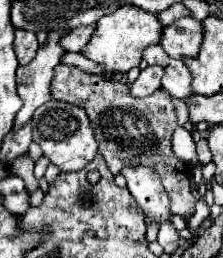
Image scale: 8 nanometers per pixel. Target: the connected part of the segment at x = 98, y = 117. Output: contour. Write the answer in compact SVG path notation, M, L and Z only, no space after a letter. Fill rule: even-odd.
M59 64L53 74L51 96L61 102L77 104L77 108L87 112L97 136L99 154L105 158L113 174L119 174L121 168L131 168L133 164L149 166L163 180L163 188L171 198L171 212L187 218L195 212L195 198L189 190L189 166L183 164L171 150L171 134L177 128L177 118L171 96L163 88L151 96L133 98L127 84L113 82L105 76L87 74L77 66Z

